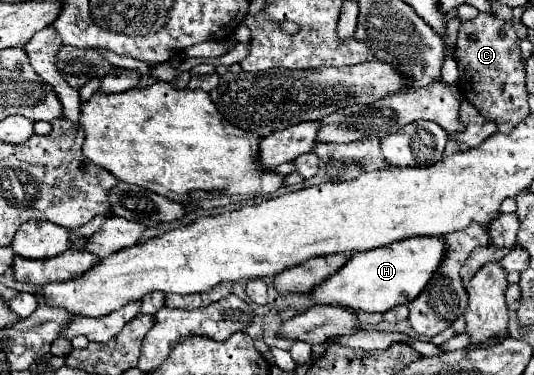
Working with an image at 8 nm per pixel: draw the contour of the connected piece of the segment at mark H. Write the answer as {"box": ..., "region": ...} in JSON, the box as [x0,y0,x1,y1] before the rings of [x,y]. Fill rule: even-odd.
{"box":[313,237,443,313],"region":[[[409,237],[385,247],[353,253],[345,267],[341,267],[333,277],[313,291],[313,301],[323,305],[353,307],[369,313],[385,313],[397,305],[413,301],[413,297],[417,297],[431,281],[443,259],[443,237]]]}

